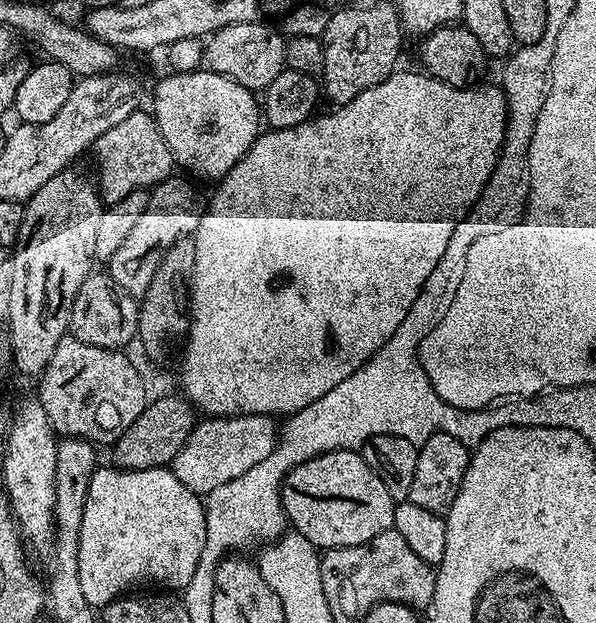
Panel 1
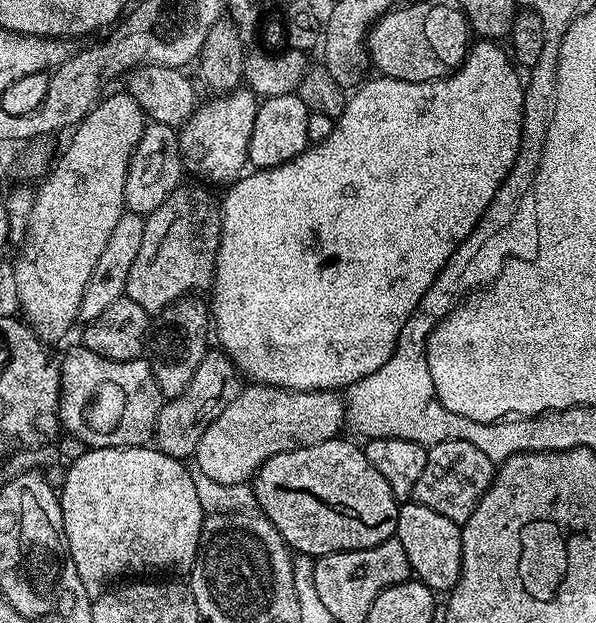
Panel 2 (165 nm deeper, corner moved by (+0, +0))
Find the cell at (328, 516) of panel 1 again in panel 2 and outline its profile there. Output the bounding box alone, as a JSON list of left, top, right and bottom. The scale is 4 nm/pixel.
[251,439,400,558]

